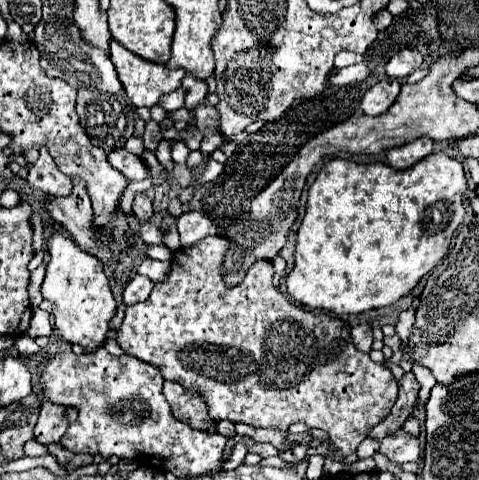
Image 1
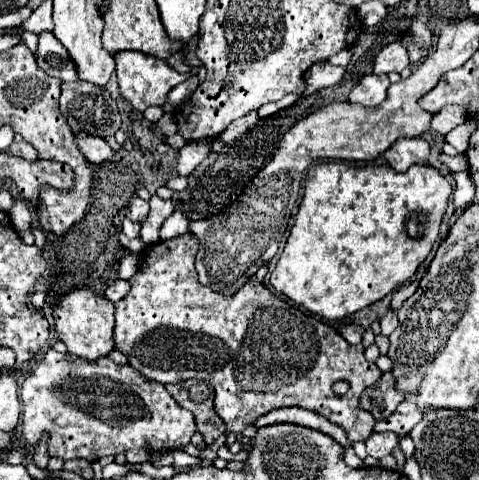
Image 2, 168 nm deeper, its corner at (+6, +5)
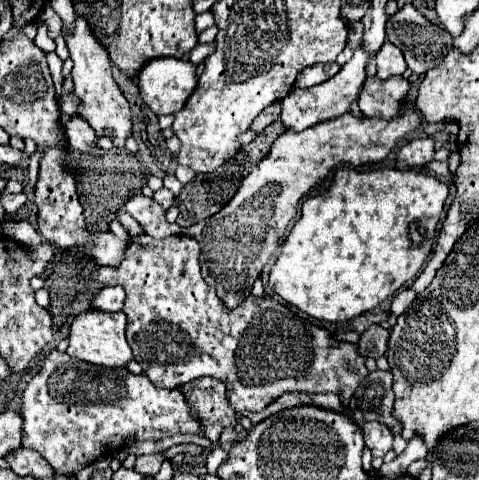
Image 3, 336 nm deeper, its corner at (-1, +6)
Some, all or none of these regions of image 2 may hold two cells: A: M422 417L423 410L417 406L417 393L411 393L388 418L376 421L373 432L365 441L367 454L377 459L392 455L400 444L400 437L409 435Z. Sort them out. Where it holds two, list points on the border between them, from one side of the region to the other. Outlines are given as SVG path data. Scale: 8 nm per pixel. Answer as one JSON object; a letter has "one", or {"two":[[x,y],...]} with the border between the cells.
{"A":{"two":[[373,431],[390,430],[399,437]]}}

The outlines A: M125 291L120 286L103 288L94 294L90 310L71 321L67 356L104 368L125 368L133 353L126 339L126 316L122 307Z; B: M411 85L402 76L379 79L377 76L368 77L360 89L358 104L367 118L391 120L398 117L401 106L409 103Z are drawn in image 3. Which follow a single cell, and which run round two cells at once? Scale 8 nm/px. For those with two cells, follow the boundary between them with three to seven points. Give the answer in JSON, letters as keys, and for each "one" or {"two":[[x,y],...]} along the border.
{"A":{"two":[[90,310],[97,309],[104,312],[121,310]]},"B":"one"}

